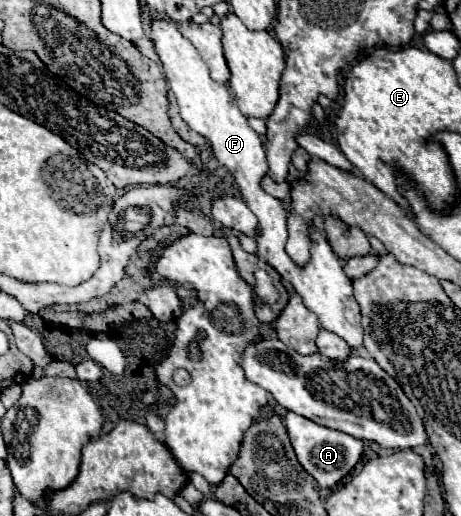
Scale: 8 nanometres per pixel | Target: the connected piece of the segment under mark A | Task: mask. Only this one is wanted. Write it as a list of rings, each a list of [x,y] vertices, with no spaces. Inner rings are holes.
[[[288,412],[284,418],[284,424],[288,428],[288,436],[292,442],[292,448],[298,456],[298,462],[302,464],[302,468],[314,476],[314,480],[318,482],[320,488],[332,488],[334,484],[338,484],[360,460],[364,444],[362,440],[350,436],[350,434],[342,434],[338,430],[330,430],[324,428],[304,416],[298,416],[294,412]]]

